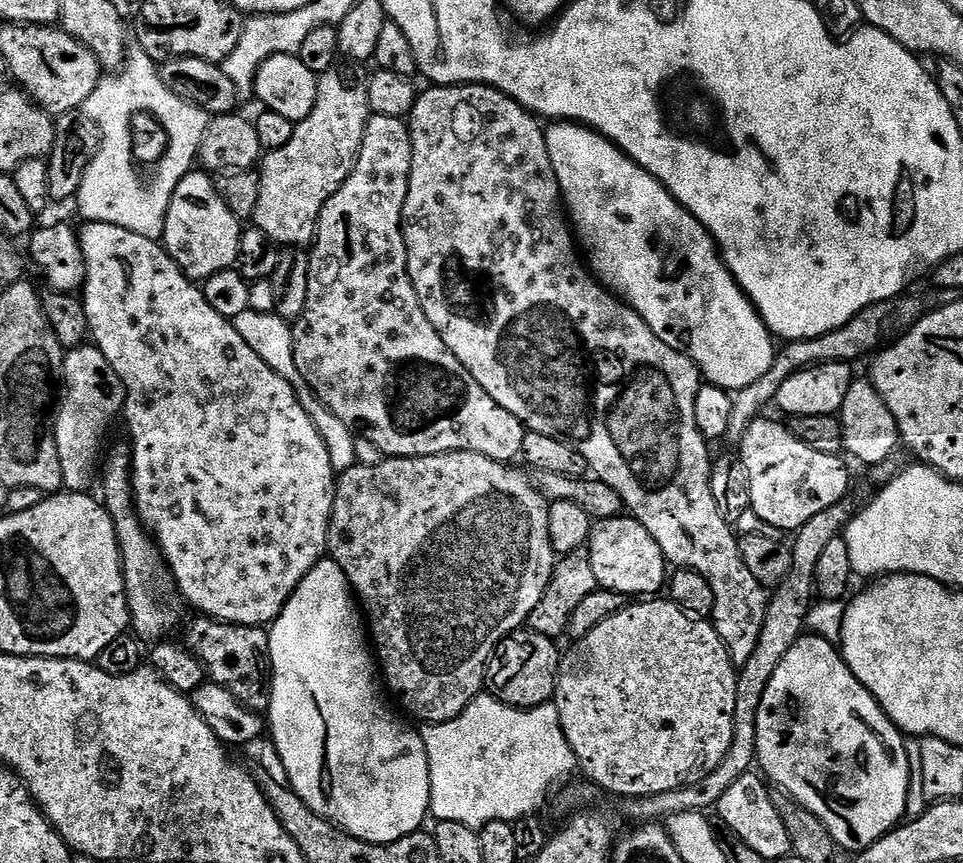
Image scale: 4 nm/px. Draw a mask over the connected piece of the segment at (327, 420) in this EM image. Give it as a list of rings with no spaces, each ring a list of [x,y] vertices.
[[[249,310],[238,314],[234,318],[234,323],[238,334],[242,334],[242,342],[246,342],[246,346],[250,346],[250,350],[254,350],[254,354],[258,354],[258,358],[262,358],[262,362],[266,362],[266,366],[270,366],[270,370],[274,370],[279,376],[286,378],[286,382],[290,382],[298,402],[302,402],[302,406],[308,417],[314,422],[318,434],[322,434],[322,442],[326,442],[326,450],[330,450],[330,462],[333,470],[339,474],[354,467],[358,462],[358,456],[356,456],[357,437],[348,429],[346,422],[342,422],[342,418],[335,416],[317,398],[314,390],[310,390],[306,378],[302,378],[302,374],[298,374],[298,362],[294,362],[292,328],[289,321],[282,319],[275,312],[253,312]]]

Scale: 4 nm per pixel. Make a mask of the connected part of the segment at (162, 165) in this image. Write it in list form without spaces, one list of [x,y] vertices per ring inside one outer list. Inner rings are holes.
[[[121,71],[119,73],[120,80],[116,77],[116,74],[112,74],[109,78],[101,79],[100,84],[98,86],[94,86],[94,94],[90,94],[90,98],[87,102],[84,103],[84,107],[82,109],[83,115],[87,117],[89,121],[98,129],[98,147],[96,150],[96,157],[92,159],[90,162],[90,166],[86,170],[86,174],[82,178],[82,186],[76,191],[74,197],[74,204],[77,204],[80,207],[80,212],[85,217],[83,218],[88,222],[102,222],[103,224],[113,224],[114,226],[122,226],[122,230],[130,230],[134,234],[142,234],[142,238],[150,238],[151,240],[159,241],[161,237],[164,235],[164,219],[166,218],[166,210],[170,206],[170,198],[174,194],[174,190],[178,186],[178,182],[182,182],[182,178],[186,178],[186,174],[188,172],[193,171],[194,165],[197,163],[200,147],[202,146],[202,134],[206,134],[206,126],[208,125],[208,121],[210,119],[210,114],[206,110],[202,110],[196,104],[191,104],[190,102],[186,102],[182,98],[178,98],[178,94],[174,94],[170,91],[170,89],[162,83],[159,75],[155,71],[152,72],[124,72]],[[135,112],[149,112],[150,115],[153,116],[154,119],[160,120],[159,127],[163,130],[166,135],[168,135],[168,143],[166,145],[166,151],[164,153],[164,157],[158,161],[155,165],[154,171],[156,173],[152,176],[152,181],[149,182],[148,185],[145,186],[142,181],[140,181],[140,176],[136,173],[136,168],[138,169],[137,161],[134,159],[132,155],[132,146],[134,143],[134,137],[132,137],[132,115]]]

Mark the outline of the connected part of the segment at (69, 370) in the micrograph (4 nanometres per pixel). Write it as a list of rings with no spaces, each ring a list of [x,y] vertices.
[[[83,344],[65,353],[61,383],[63,390],[56,408],[55,442],[64,488],[69,492],[89,493],[98,478],[98,456],[109,425],[123,411],[125,390],[106,356],[92,344]]]

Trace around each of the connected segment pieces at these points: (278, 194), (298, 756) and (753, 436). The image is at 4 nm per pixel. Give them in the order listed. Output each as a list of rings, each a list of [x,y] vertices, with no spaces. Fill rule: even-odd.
[[[340,67],[319,73],[314,110],[296,124],[290,142],[282,150],[267,153],[259,165],[258,206],[251,223],[277,246],[307,249],[311,245],[326,202],[356,165],[370,115],[368,80],[352,69],[355,67]]]
[[[330,558],[319,560],[318,563],[302,578],[302,582],[294,590],[294,594],[286,602],[280,612],[280,617],[272,621],[270,631],[270,658],[272,659],[272,701],[266,713],[267,723],[270,725],[271,743],[278,750],[282,758],[282,766],[286,766],[286,780],[292,791],[310,806],[310,810],[323,820],[329,820],[337,828],[347,832],[349,836],[365,840],[371,844],[389,844],[398,842],[398,838],[409,836],[411,832],[419,832],[425,827],[424,819],[429,819],[432,803],[430,802],[430,766],[426,758],[426,746],[422,742],[419,731],[407,724],[409,721],[395,707],[388,705],[385,685],[382,683],[381,673],[378,671],[378,661],[374,655],[373,645],[370,643],[370,632],[366,627],[362,609],[348,584],[346,574],[338,562]]]
[[[757,418],[750,422],[738,442],[738,454],[750,474],[750,510],[762,518],[769,529],[781,528],[795,533],[814,514],[822,514],[830,506],[841,503],[848,492],[848,468],[834,454],[818,454],[806,446],[787,423]]]

